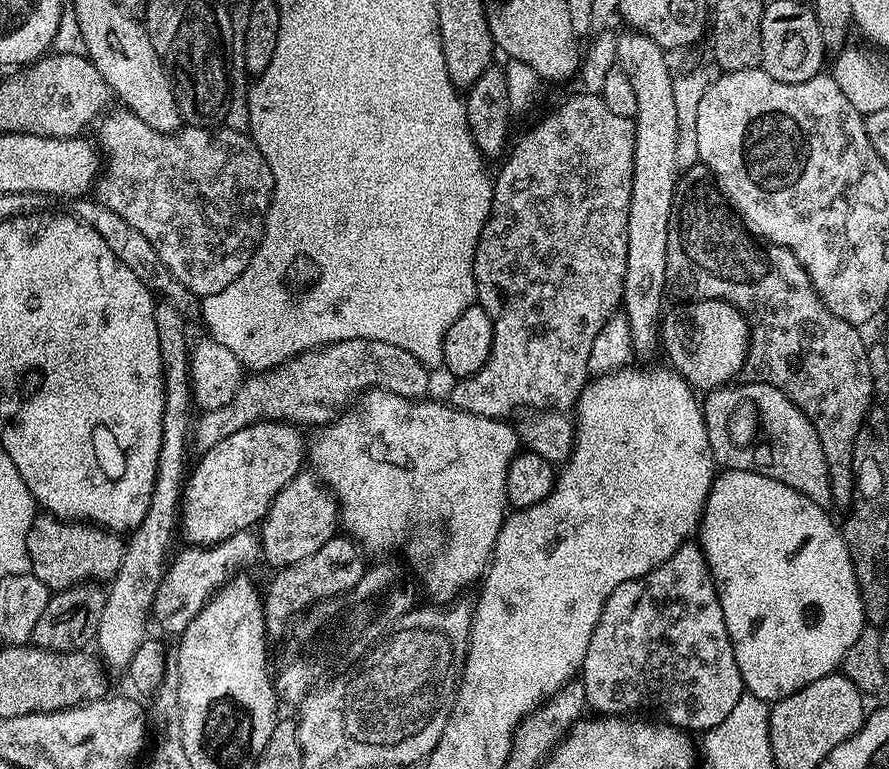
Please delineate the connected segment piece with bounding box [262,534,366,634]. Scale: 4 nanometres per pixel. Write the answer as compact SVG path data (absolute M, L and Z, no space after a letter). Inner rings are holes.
M337 534L322 546L310 558L302 558L302 562L294 562L290 566L279 569L276 577L268 584L268 592L263 593L264 622L269 633L276 634L280 624L291 621L308 611L314 604L321 600L330 600L333 596L340 596L348 592L364 576L366 563L364 564L365 553L361 545L344 534Z

